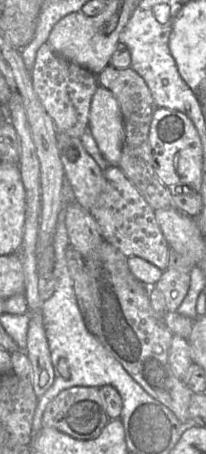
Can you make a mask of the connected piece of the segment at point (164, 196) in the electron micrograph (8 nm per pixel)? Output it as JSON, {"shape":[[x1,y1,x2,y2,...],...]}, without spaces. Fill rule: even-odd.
{"shape":[[108,65,97,75,97,80,99,86,111,91,117,99,123,118,125,138,118,167,154,211,175,208,172,203,171,190,159,180,155,172,149,131,153,115,158,107,144,79,131,67,118,69]]}

